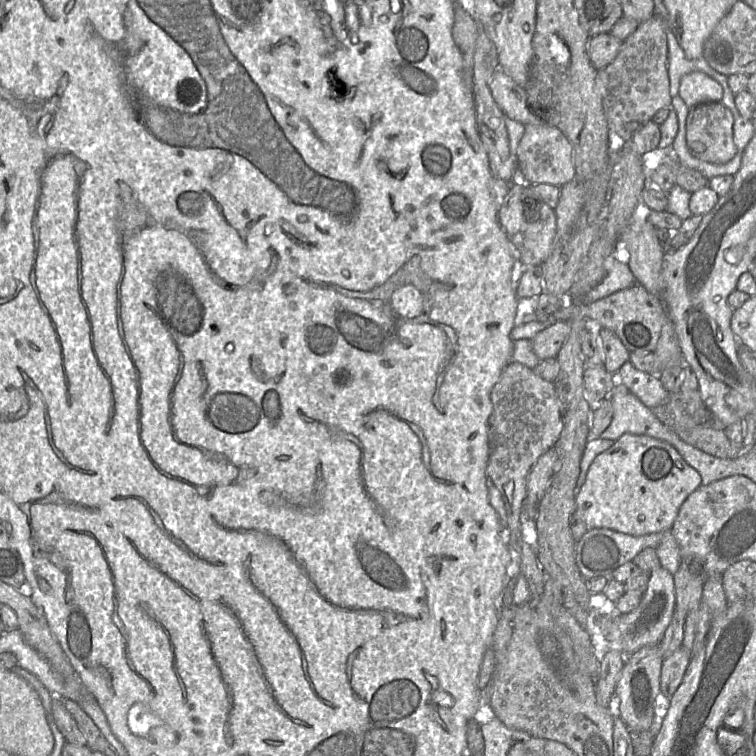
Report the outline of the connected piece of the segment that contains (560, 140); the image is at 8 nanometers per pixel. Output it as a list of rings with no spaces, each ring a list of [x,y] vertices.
[[[548,123],[525,124],[525,133],[519,143],[516,160],[526,183],[562,186],[575,176],[573,147],[569,139],[559,128]]]

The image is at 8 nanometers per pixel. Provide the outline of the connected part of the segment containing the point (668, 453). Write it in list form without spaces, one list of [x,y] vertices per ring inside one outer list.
[[[627,433],[594,459],[575,497],[576,511],[588,530],[607,528],[632,536],[663,533],[671,530],[681,505],[700,486],[700,474],[669,443]]]

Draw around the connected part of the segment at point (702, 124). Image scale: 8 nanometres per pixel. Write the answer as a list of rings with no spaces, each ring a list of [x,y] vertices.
[[[720,101],[691,107],[686,118],[686,143],[692,156],[712,164],[730,161],[736,153],[733,122],[731,111]]]

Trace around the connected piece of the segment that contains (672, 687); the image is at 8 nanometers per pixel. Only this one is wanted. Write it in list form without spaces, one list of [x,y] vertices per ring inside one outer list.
[[[683,646],[662,661],[660,688],[663,695],[670,700],[680,686],[685,670],[690,661],[690,652]]]

